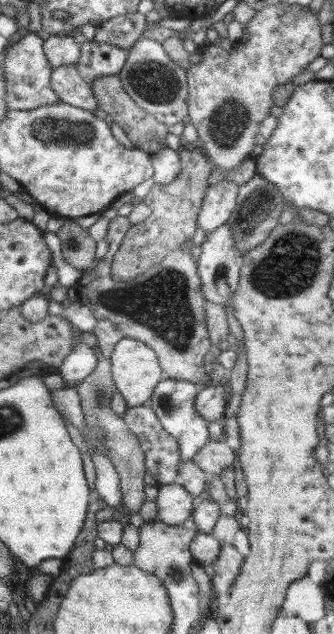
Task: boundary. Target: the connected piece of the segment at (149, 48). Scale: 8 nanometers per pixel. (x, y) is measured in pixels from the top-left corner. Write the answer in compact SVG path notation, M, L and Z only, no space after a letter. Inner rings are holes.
M139 38L128 51L126 63L117 76L125 92L158 121L172 126L188 115L187 72L168 57L158 41Z

